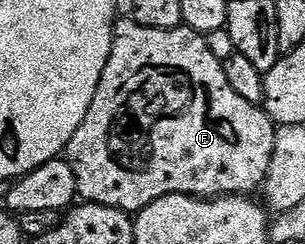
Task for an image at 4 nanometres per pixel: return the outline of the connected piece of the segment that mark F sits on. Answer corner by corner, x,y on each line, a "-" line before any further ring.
132,17
119,18
114,25
114,40
108,57
108,65
104,65
100,85
96,85
96,97
92,97
92,105
88,105
88,113
84,121
80,121
80,129
72,133
72,141
66,146
64,152
64,157
72,165
72,173
76,173
79,196
88,203
108,205
112,209
137,213
143,211
148,205
152,205
152,201
160,201
160,197
169,195
249,196
257,187
259,190
266,181
268,161
272,161
276,124
259,104
244,101
244,97
239,97
232,90
232,85
228,85
228,77
224,77
222,65
223,60
218,59
216,53
212,53
212,49
208,49
208,41
200,31
194,31
185,25
176,29
148,29

